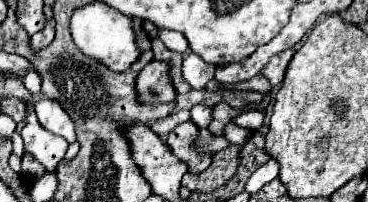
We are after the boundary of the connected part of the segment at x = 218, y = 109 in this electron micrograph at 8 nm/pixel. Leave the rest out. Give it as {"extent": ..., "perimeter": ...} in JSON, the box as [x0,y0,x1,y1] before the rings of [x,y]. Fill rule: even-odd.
{"extent":[210,102,236,134],"perimeter":[[[218,102],[214,106],[214,120],[210,124],[212,134],[222,134],[222,128],[236,116],[236,110],[230,108],[226,102]]]}

